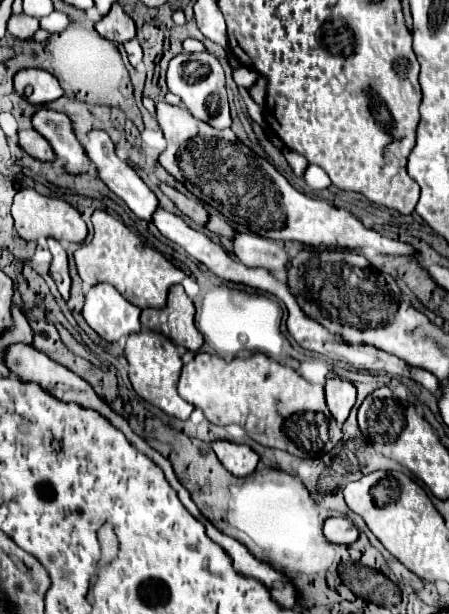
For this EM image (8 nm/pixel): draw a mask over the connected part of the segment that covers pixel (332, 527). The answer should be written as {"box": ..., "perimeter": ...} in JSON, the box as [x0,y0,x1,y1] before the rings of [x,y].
{"box":[324,518,358,544],"perimeter":[[[328,518],[324,522],[324,536],[334,544],[352,544],[358,538],[358,528],[344,518]]]}

